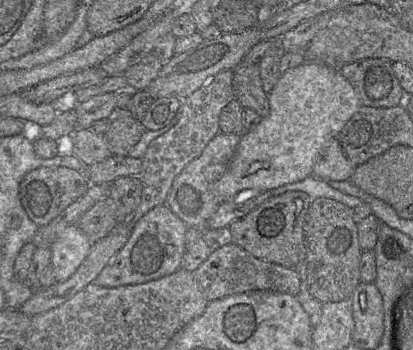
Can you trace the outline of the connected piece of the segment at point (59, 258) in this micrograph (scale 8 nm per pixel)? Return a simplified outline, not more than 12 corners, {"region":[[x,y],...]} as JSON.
{"region":[[77,224],[49,247],[56,281],[71,277],[92,242]]}

